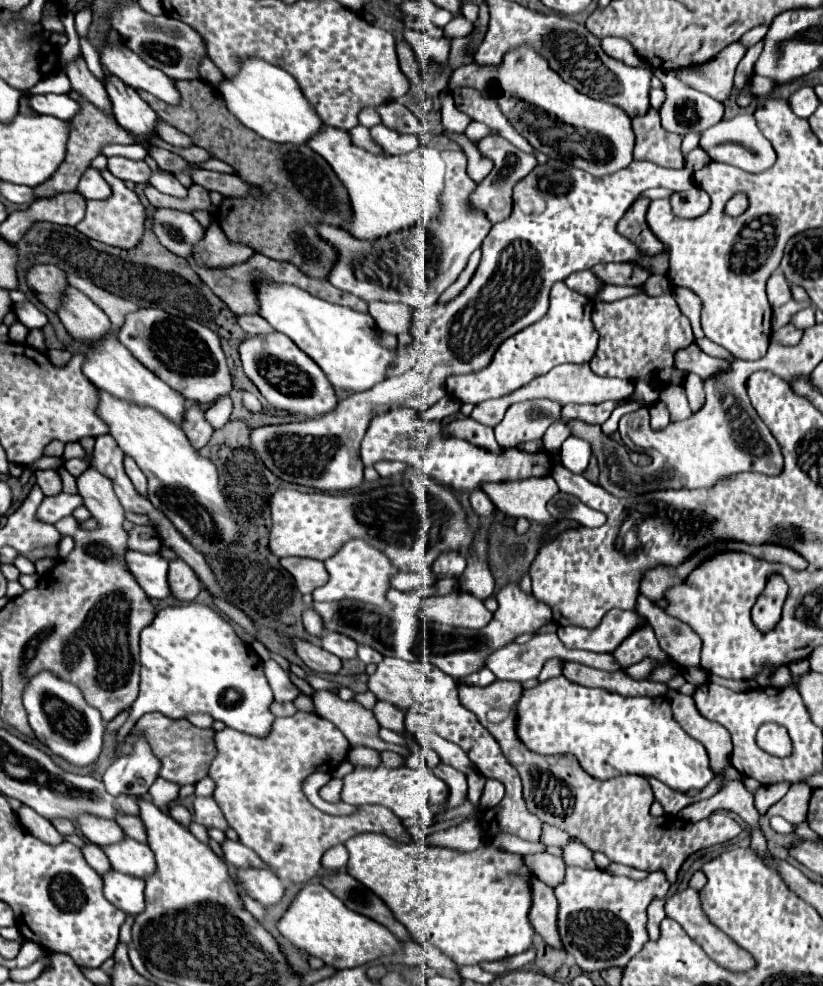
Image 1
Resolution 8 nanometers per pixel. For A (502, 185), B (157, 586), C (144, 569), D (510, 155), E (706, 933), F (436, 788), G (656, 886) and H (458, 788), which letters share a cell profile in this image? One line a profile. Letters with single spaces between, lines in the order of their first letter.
A D
B C
E
F
G
H

